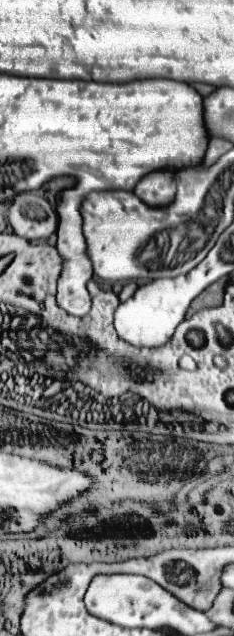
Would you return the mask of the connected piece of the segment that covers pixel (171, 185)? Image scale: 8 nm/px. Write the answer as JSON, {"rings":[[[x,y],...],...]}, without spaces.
{"rings":[[[157,171],[143,177],[137,187],[135,195],[149,207],[165,207],[175,199],[175,179],[171,171]]]}

